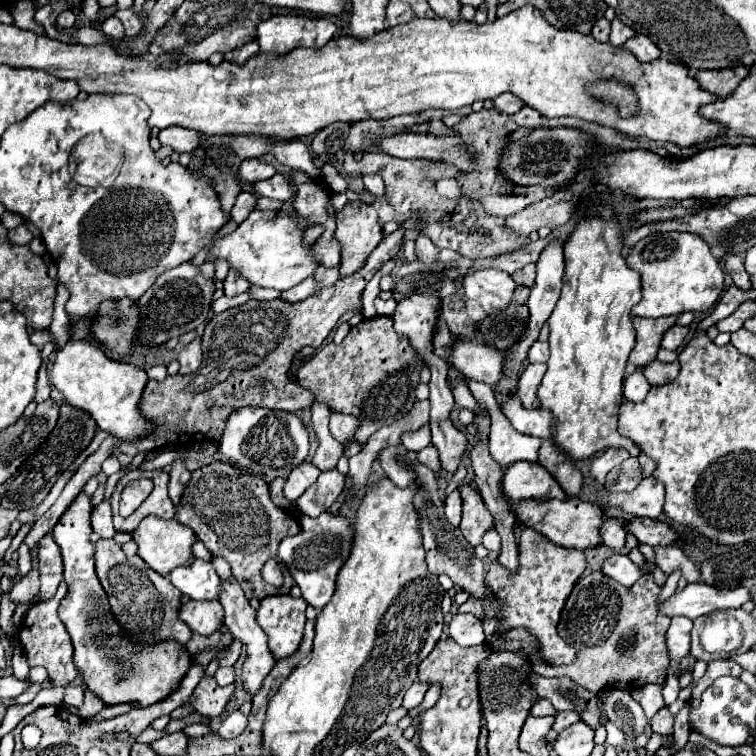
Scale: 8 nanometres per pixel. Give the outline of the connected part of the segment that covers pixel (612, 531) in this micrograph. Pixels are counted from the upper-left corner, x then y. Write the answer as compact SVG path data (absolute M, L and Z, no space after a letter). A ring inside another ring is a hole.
M606 518L600 528L600 536L602 536L602 546L612 548L612 550L622 550L624 540L626 540L626 530L622 528L622 518Z

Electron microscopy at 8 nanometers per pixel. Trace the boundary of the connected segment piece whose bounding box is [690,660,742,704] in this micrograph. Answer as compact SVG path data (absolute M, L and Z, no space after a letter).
M714 660L714 662L710 662L704 678L694 686L690 704L698 704L700 692L706 690L706 686L710 686L710 682L714 682L718 676L740 676L740 672L742 672L742 666L738 666L732 660Z

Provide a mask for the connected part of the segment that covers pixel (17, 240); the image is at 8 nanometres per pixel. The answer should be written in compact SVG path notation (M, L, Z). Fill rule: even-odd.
M16 226L16 228L8 230L8 240L12 244L28 244L32 240L32 234L26 226Z

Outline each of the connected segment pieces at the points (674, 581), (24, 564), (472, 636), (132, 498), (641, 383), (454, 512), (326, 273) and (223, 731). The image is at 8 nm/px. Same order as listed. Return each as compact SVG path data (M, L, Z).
M679 569L675 570L672 574L668 576L660 594L658 607L660 606L660 604L662 604L662 602L666 601L672 594L674 594L676 589L682 591L687 586L688 583L685 578L680 577L681 572Z
M20 546L18 552L20 552L20 560L18 560L18 576L16 576L16 580L24 578L24 576L28 574L28 570L32 568L32 562L30 562L30 550L26 550L26 546Z
M454 614L448 632L460 646L476 646L484 642L482 620L474 614Z
M146 478L142 480L132 480L120 496L120 514L122 516L130 516L150 494L150 482Z
M636 370L634 374L630 374L624 382L624 398L630 402L644 402L648 390L650 390L650 384L642 374L642 370Z
M454 490L446 498L446 516L448 516L448 522L454 528L460 524L460 518L462 518L462 500L460 500L460 492L458 490Z
M320 264L320 268L316 268L314 278L318 280L320 288L324 288L324 286L332 286L332 284L338 280L338 268L326 268L326 266Z
M232 712L232 714L222 722L218 734L220 734L222 738L236 738L236 736L246 728L246 724L248 724L248 718L246 718L242 712Z

